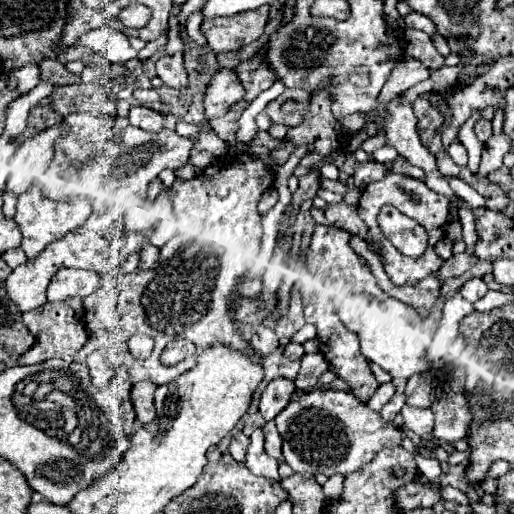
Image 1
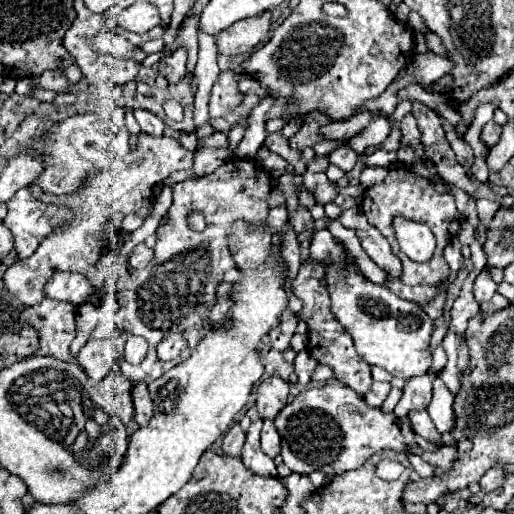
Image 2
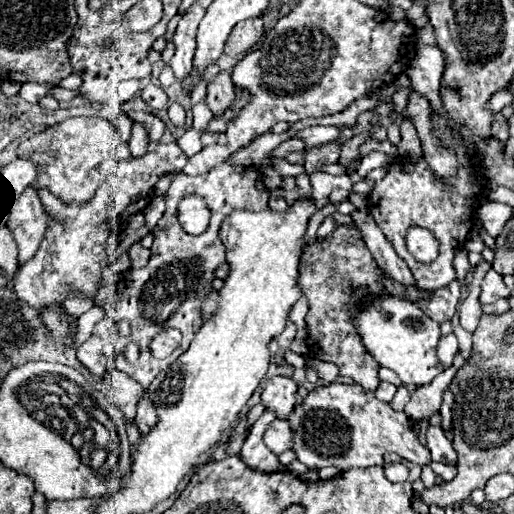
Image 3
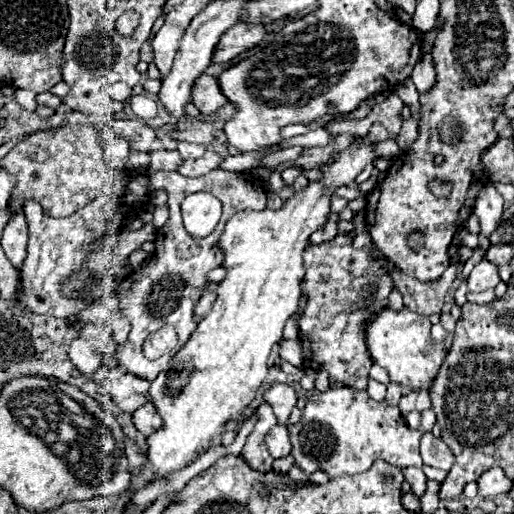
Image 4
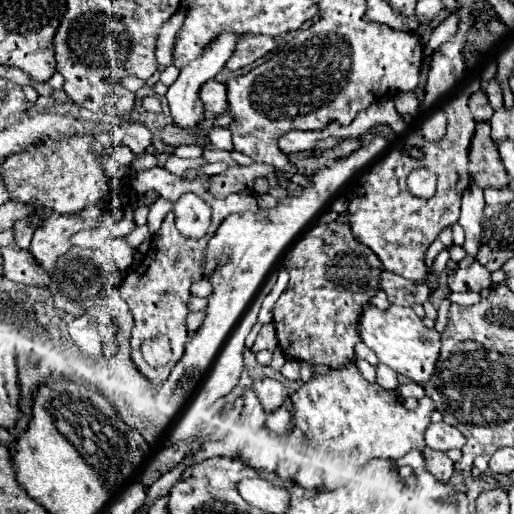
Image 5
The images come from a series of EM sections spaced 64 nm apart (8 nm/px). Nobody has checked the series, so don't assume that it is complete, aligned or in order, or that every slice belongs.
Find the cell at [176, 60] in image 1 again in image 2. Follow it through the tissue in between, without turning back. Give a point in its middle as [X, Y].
[173, 69]

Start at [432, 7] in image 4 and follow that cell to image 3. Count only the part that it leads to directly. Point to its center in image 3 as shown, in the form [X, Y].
[417, 14]

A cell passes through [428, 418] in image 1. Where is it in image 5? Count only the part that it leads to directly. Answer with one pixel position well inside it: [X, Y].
[442, 436]

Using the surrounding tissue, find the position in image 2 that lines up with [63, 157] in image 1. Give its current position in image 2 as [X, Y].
[69, 158]

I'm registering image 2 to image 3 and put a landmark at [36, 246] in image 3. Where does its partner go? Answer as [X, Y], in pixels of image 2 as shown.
[32, 245]

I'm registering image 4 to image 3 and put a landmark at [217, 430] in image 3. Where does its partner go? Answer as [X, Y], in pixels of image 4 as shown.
[219, 427]

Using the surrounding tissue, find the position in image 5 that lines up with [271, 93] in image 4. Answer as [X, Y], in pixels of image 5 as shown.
[275, 102]

